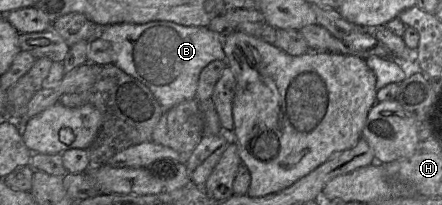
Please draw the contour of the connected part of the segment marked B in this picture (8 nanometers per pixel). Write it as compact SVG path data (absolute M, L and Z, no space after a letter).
M151 21L143 24L116 23L107 25L105 27L99 27L98 35L111 43L113 48L113 64L146 85L161 105L164 112L168 111L183 101L195 99L199 75L203 68L212 61L226 60L225 52L223 49L223 38L208 27L183 26L171 21Z

